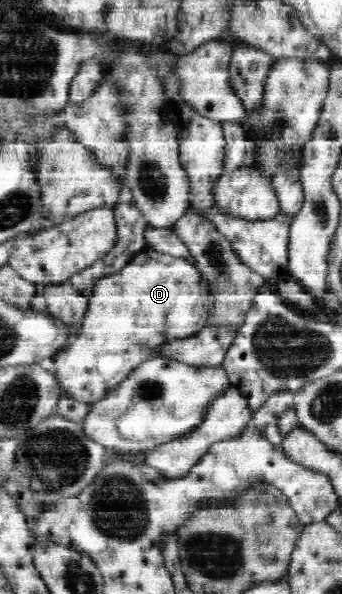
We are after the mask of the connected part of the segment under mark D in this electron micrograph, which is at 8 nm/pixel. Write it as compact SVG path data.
M149 246L141 249L119 271L99 279L88 298L88 310L78 335L52 362L54 377L69 398L79 402L97 402L147 359L160 356L160 348L175 339L188 339L205 328L212 314L212 294L192 258L174 257Z

